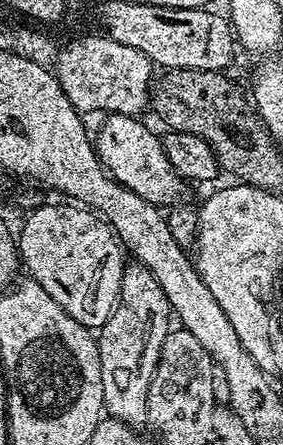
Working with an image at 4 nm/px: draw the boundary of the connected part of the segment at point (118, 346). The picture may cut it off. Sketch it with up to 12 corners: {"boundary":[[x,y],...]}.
{"boundary":[[125,265],[99,327],[105,411],[147,423],[172,317],[166,292]]}

